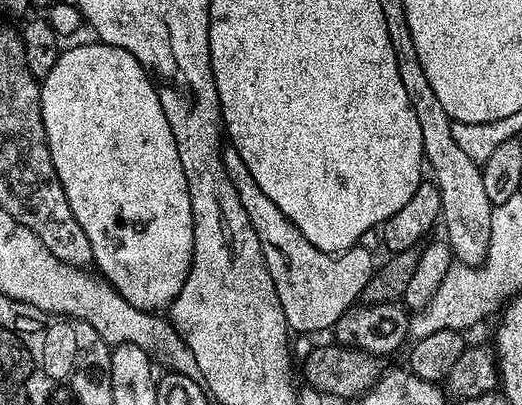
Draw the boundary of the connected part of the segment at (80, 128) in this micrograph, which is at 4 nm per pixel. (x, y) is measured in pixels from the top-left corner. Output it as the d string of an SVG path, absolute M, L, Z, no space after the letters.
M91 41L80 43L77 47L61 50L58 61L54 61L54 69L46 73L46 77L39 84L41 97L41 115L45 125L46 141L49 143L50 157L53 159L54 169L57 170L58 181L65 190L66 200L74 217L80 222L90 249L93 250L92 260L98 265L99 274L103 276L119 295L130 305L140 311L160 313L171 308L172 302L180 296L182 285L192 267L192 250L194 249L194 217L190 205L190 193L186 185L186 173L182 173L182 161L178 161L178 145L174 145L174 133L170 133L170 121L162 113L160 98L156 92L157 84L151 75L145 71L144 66L135 59L126 49L118 49L109 43Z

